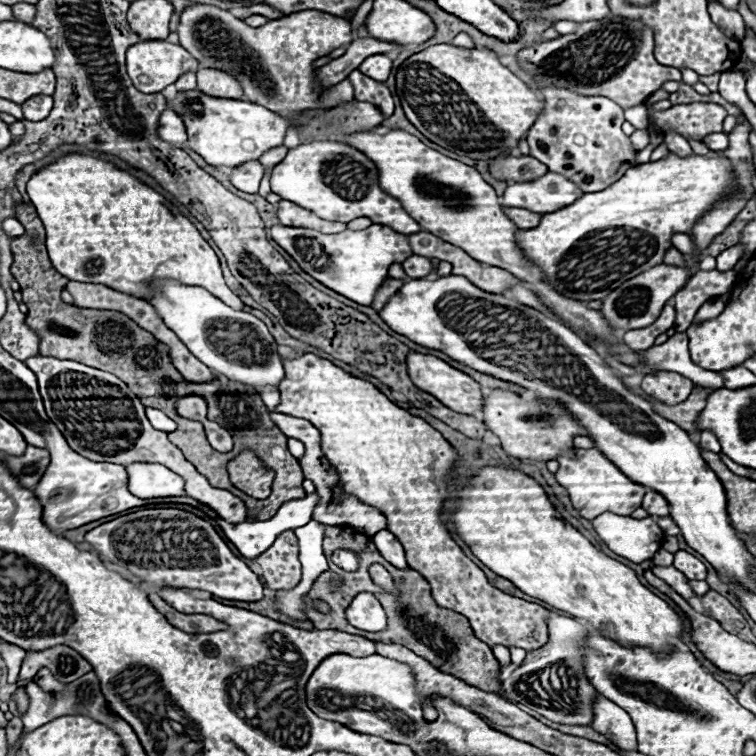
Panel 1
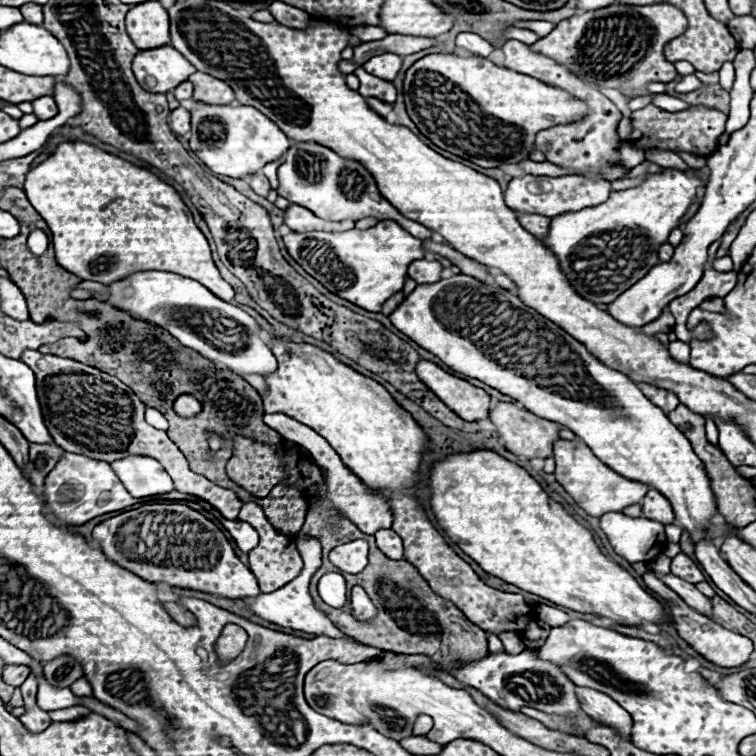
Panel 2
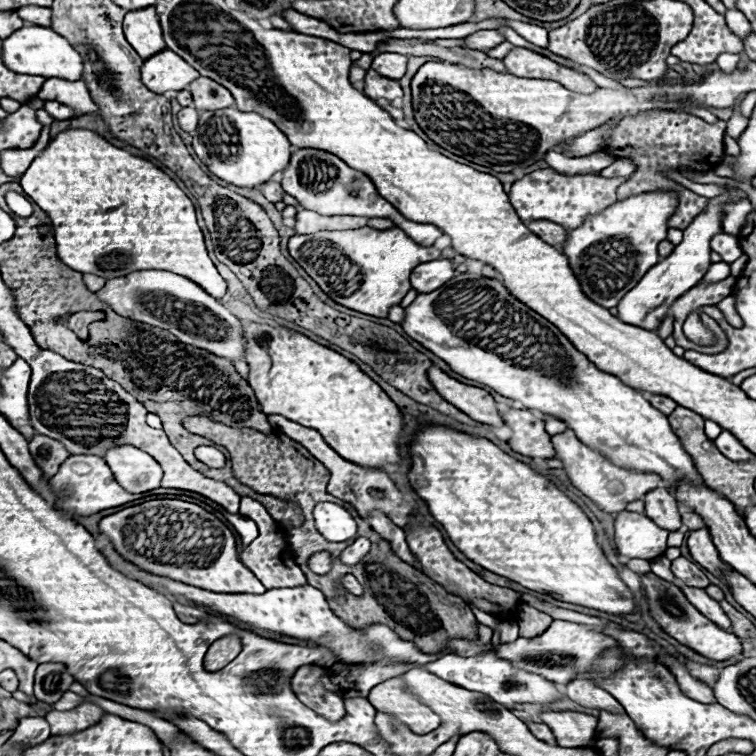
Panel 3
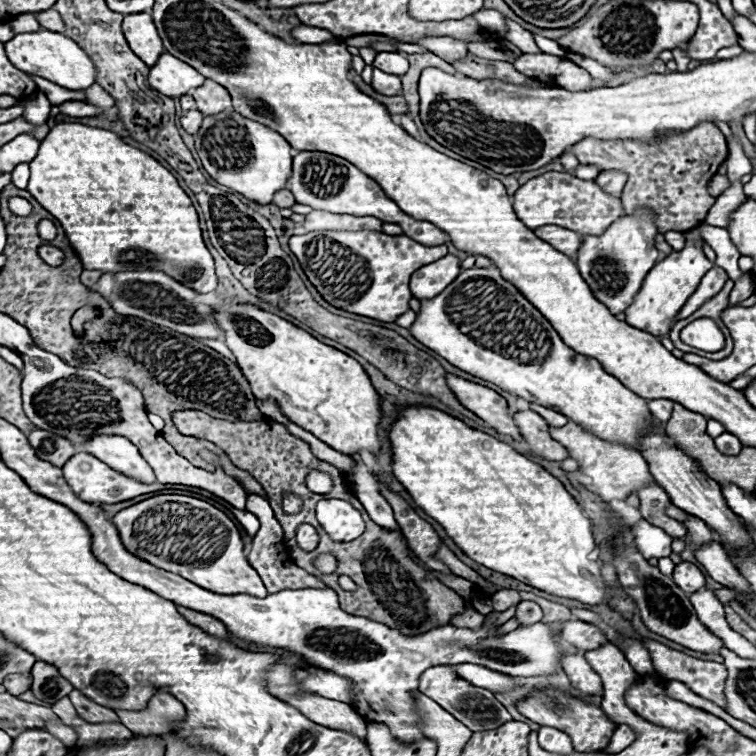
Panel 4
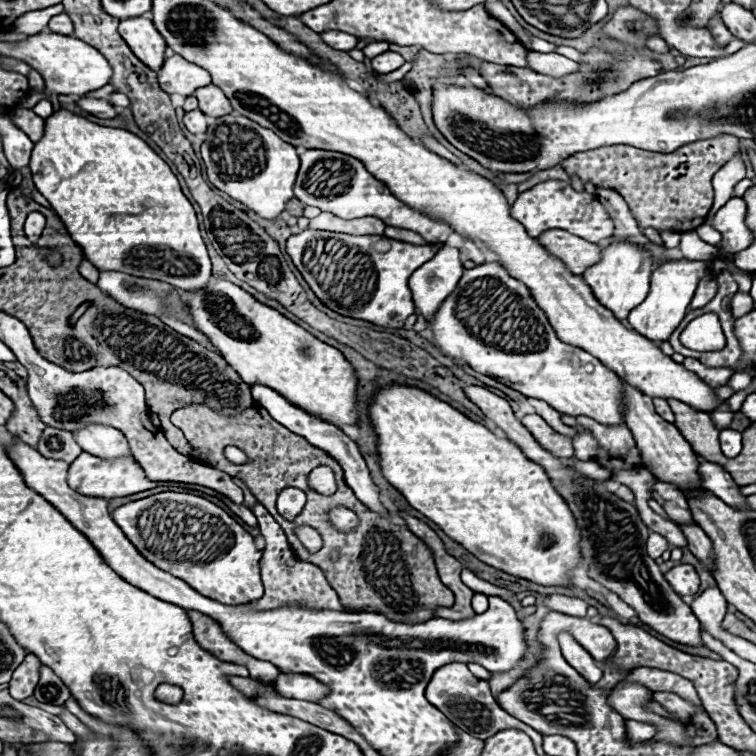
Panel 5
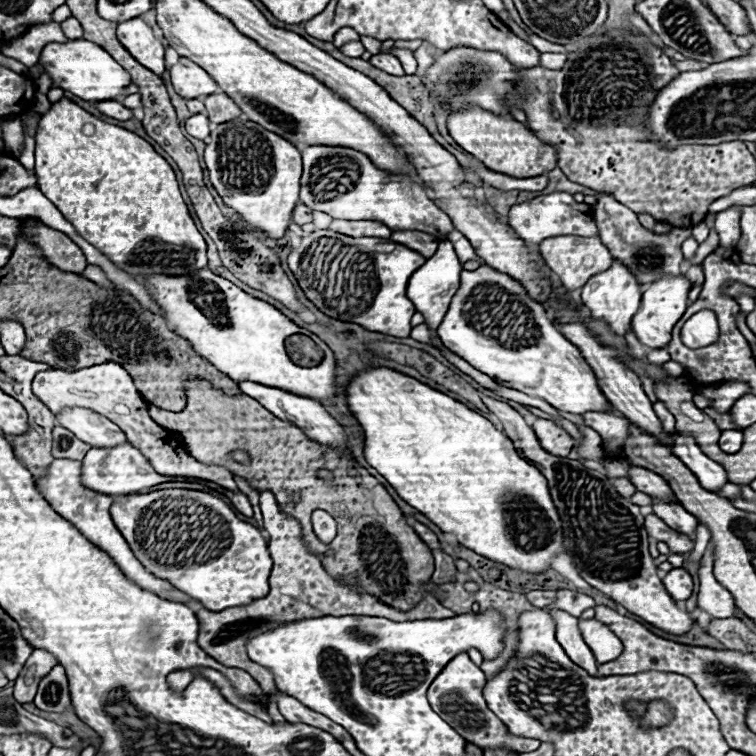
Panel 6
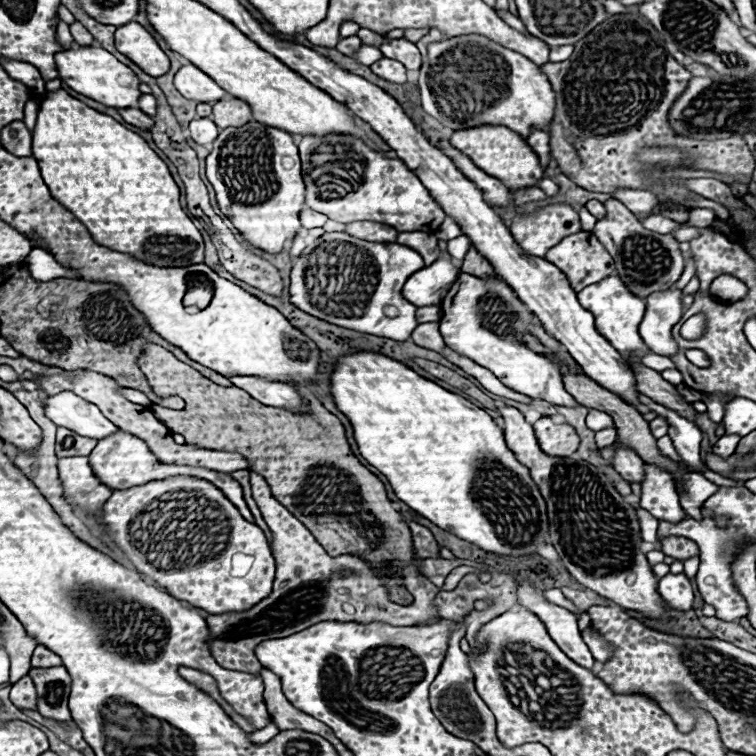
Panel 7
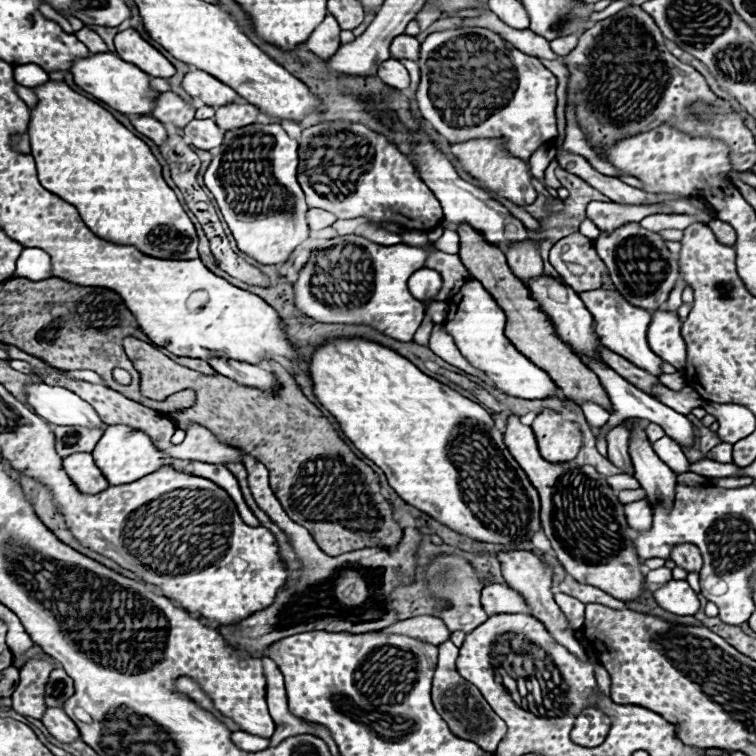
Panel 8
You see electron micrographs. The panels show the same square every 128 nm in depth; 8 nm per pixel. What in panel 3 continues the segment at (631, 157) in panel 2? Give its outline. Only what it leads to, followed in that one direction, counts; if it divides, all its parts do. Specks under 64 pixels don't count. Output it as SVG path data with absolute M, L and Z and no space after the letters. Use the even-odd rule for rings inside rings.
M616 160L612 162L608 168L602 170L602 176L606 178L614 178L614 176L630 176L634 172L636 164L630 162L630 160Z

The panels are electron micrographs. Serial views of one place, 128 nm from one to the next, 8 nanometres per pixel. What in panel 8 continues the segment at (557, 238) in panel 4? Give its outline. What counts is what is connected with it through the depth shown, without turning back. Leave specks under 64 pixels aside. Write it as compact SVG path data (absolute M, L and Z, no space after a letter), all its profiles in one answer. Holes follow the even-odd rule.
M580 232L558 240L550 250L550 264L576 292L598 288L608 270L594 250L594 244ZM572 266L580 266L582 274L574 274Z

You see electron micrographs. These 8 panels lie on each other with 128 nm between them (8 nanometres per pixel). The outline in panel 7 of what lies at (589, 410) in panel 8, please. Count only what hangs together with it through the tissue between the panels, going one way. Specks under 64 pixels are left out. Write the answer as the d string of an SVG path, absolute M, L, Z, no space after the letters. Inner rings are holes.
M590 409L586 417L586 425L591 430L597 432L599 430L604 430L604 428L614 426L614 420L612 420L612 416L608 416L606 412Z

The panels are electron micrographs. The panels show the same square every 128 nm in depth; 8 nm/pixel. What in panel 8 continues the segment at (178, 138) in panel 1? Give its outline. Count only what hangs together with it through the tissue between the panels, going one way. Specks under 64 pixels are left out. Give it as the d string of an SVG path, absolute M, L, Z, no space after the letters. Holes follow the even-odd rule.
M194 118L190 124L186 124L184 132L192 138L192 146L200 150L212 150L218 144L222 144L222 138L224 138L224 134L220 132L220 128L212 118L206 118L206 120Z

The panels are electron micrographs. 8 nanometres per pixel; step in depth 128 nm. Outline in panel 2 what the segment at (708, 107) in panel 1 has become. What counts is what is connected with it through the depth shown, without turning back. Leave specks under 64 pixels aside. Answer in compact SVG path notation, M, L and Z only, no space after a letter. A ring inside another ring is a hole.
M650 104L632 112L632 134L628 140L642 150L662 148L662 150L684 150L696 156L708 156L718 148L718 136L724 132L724 124L726 124L724 112L702 104L696 104L680 112L666 112Z

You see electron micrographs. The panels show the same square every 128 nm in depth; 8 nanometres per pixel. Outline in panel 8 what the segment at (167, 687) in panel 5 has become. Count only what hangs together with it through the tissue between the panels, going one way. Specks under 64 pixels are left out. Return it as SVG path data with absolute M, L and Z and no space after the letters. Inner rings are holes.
M182 676L182 678L178 678L176 684L178 684L176 688L178 688L180 694L192 698L192 700L198 702L204 710L208 710L208 712L212 712L212 714L216 716L216 708L214 708L214 704L212 704L212 700L202 692L202 688L200 688L198 682L194 682L190 676Z

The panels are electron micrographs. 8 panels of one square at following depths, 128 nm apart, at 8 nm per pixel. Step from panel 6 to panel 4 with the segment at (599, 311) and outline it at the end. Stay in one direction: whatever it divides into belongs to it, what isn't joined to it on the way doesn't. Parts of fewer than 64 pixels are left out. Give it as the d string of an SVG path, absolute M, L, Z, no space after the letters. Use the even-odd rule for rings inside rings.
M636 208L632 214L620 216L600 236L584 236L576 258L578 270L590 286L594 298L606 304L612 314L624 312L626 304L630 304L632 296L638 292L644 276L656 264L656 236L658 228L654 224L654 212L648 208Z

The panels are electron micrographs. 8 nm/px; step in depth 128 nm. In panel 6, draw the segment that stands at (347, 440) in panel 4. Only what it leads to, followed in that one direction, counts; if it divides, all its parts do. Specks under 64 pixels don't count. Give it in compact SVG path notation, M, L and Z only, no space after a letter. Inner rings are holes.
M202 270L194 276L144 276L146 282L150 282L154 290L154 300L160 304L166 320L174 326L174 332L184 336L194 350L212 362L220 372L230 376L236 382L242 380L254 380L258 384L270 384L272 388L282 388L286 392L294 392L298 396L308 396L320 402L330 402L336 396L336 358L332 350L320 340L320 348L324 350L324 358L314 368L302 368L296 366L286 348L284 340L292 334L306 334L310 338L316 338L312 332L296 326L290 318L286 318L280 310L270 306L268 302L262 302L238 286L234 286L230 280L212 274L210 270ZM210 284L210 318L202 314L202 310L192 302L192 294L202 290Z

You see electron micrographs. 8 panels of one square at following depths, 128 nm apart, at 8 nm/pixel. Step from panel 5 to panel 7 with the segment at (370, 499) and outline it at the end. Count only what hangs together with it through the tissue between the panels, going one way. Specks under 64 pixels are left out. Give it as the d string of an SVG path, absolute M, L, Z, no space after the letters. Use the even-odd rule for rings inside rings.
M232 376L230 378L234 386L246 390L254 400L260 404L272 406L272 408L286 408L292 412L302 412L306 408L306 402L298 396L294 386L284 382L270 382L256 376Z

